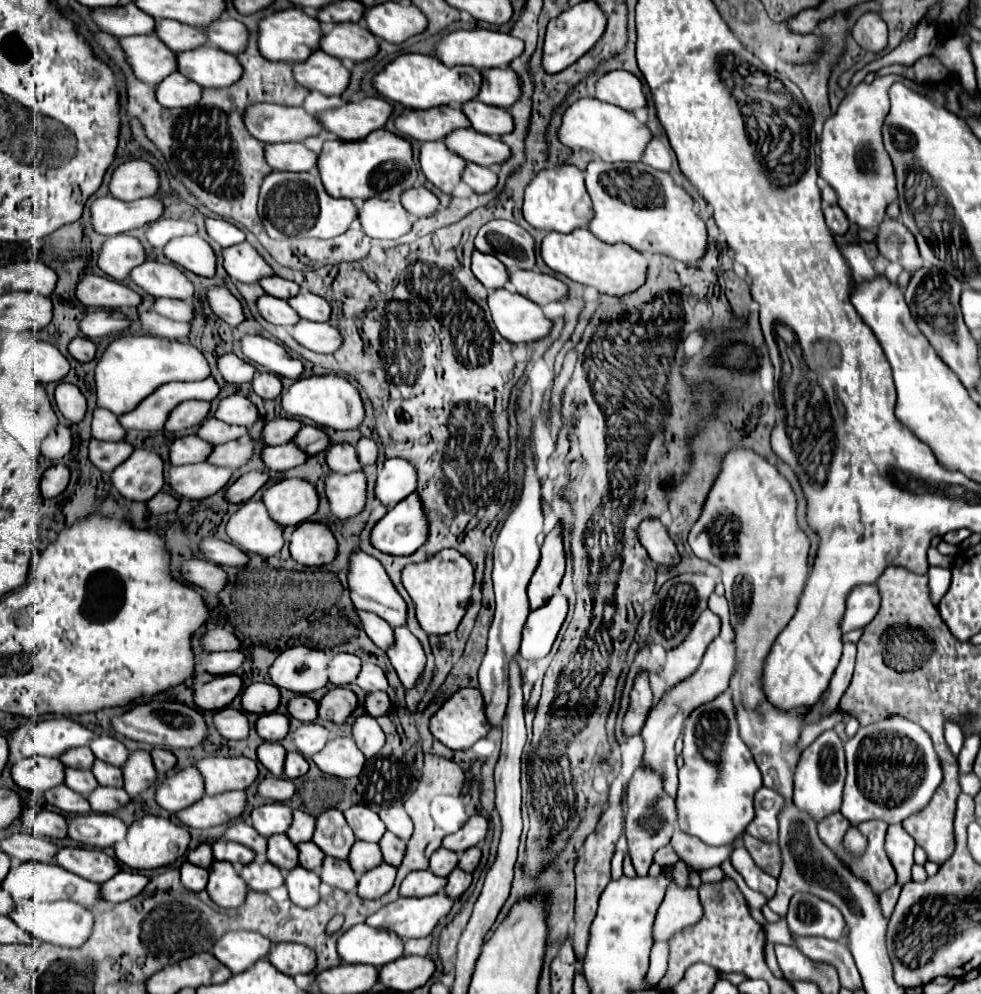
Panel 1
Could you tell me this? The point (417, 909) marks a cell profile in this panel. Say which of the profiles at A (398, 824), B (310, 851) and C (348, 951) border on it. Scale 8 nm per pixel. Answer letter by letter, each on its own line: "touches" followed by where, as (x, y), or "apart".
A: apart
B: apart
C: touches (385, 929)

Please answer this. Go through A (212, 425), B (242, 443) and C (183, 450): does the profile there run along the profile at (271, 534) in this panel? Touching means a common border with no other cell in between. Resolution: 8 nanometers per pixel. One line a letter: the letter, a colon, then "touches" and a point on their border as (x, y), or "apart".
A: apart
B: apart
C: apart

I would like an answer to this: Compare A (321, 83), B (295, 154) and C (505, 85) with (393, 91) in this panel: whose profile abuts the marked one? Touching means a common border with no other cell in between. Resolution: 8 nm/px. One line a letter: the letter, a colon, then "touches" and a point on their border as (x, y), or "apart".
A: apart
B: apart
C: touches (481, 83)

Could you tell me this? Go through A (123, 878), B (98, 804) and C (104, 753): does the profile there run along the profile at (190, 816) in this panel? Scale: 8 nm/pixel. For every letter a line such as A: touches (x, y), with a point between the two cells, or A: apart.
A: apart
B: apart
C: apart

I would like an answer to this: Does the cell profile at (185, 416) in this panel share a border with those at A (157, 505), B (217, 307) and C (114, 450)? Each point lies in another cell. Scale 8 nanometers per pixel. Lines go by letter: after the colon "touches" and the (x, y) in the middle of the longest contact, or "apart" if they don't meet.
A: apart
B: apart
C: apart

